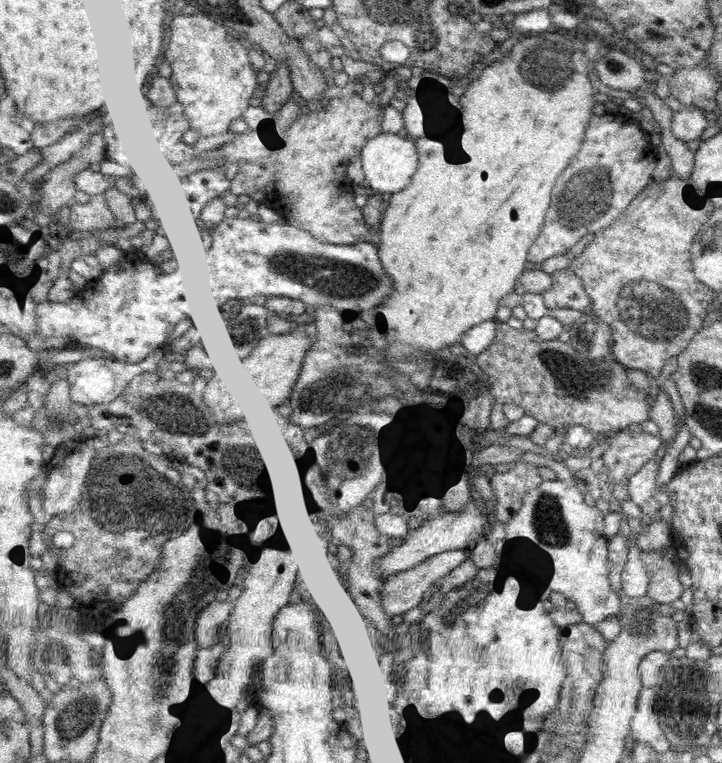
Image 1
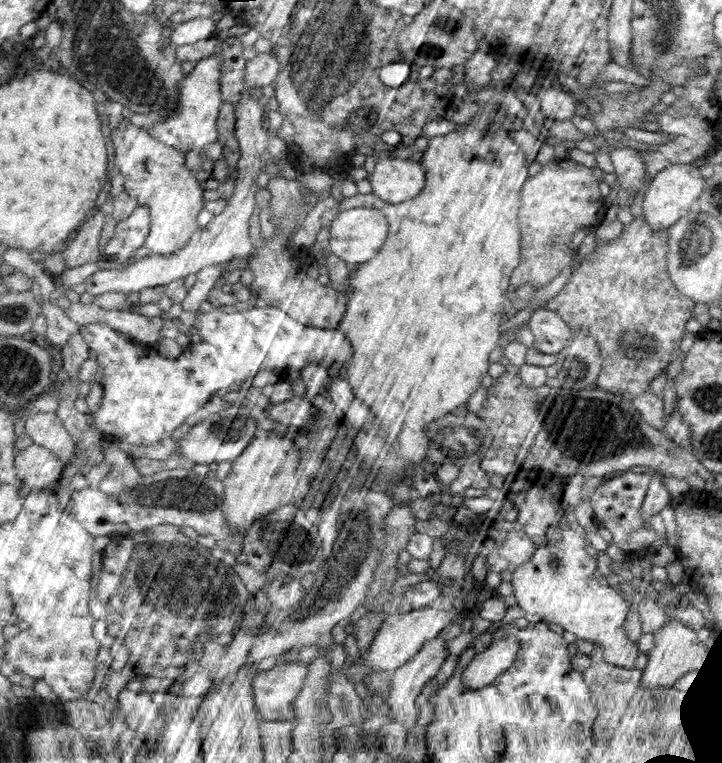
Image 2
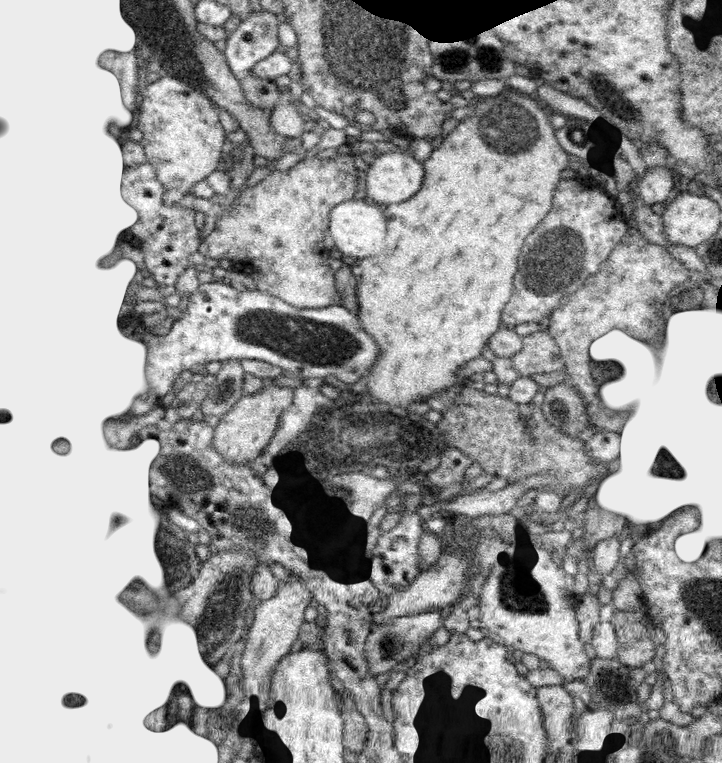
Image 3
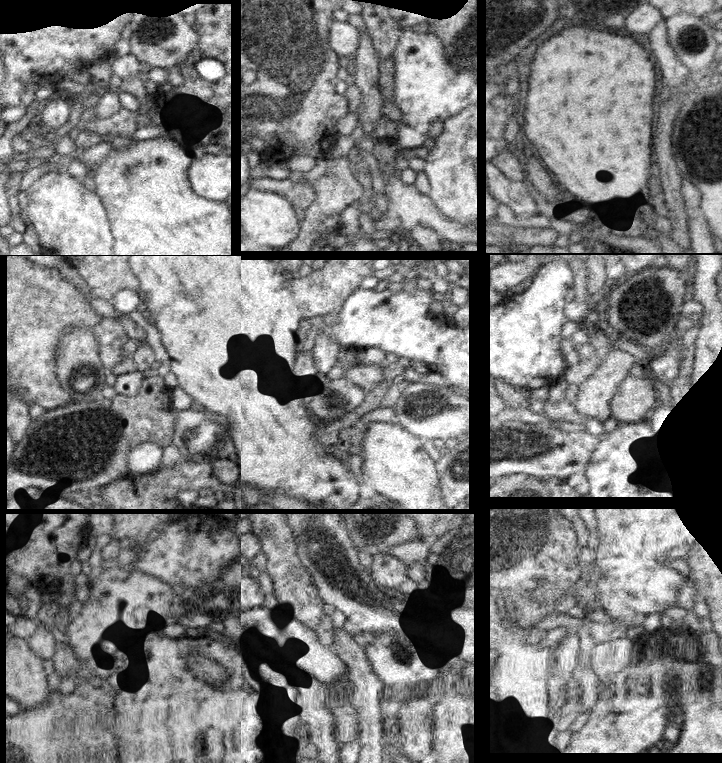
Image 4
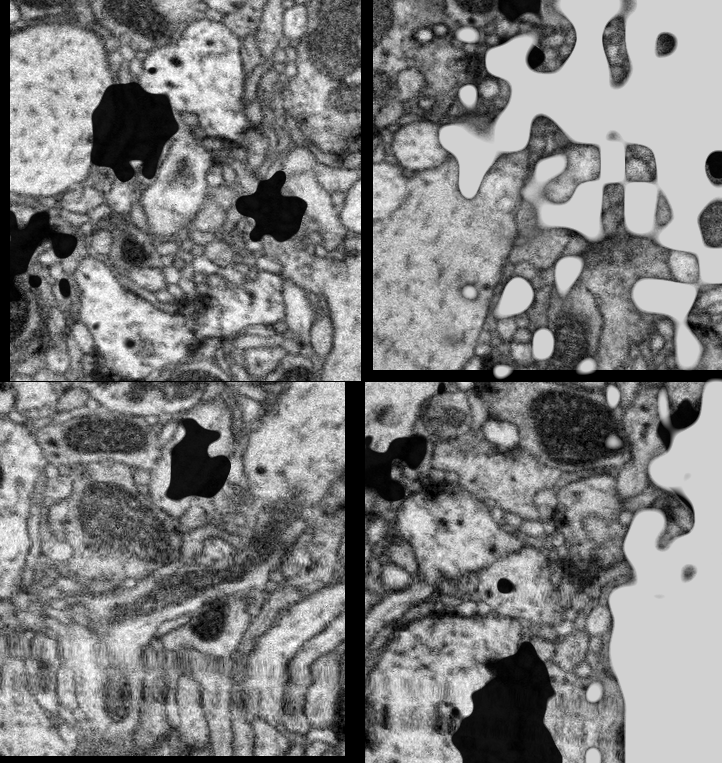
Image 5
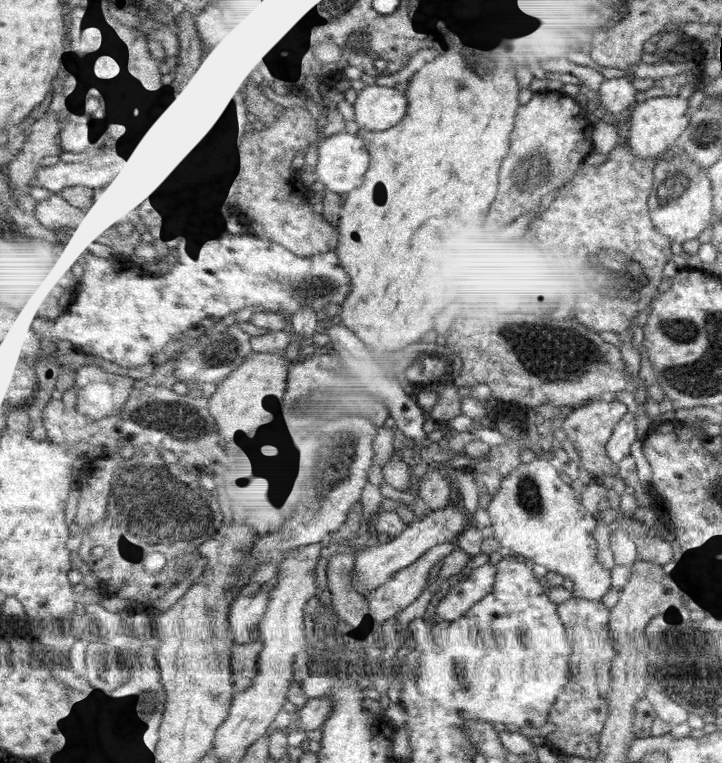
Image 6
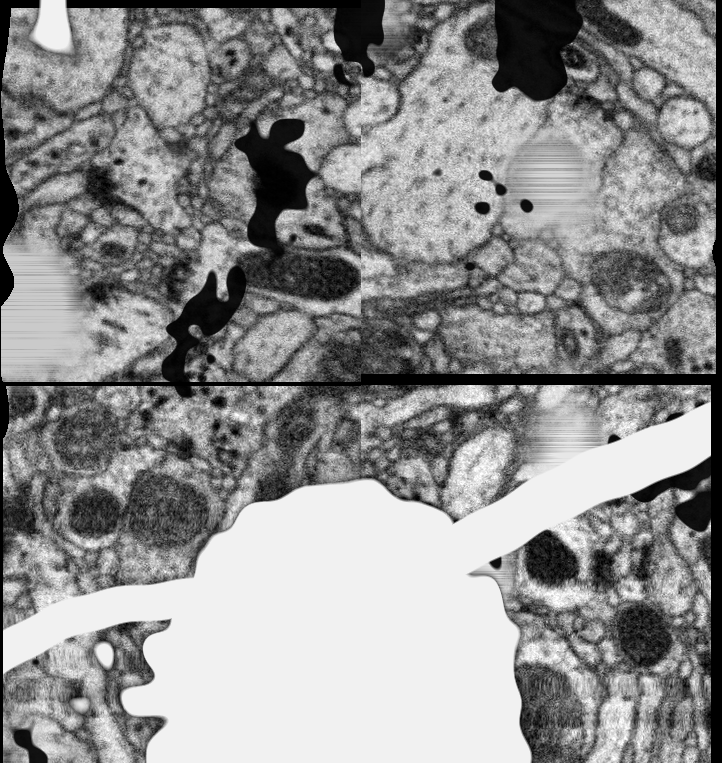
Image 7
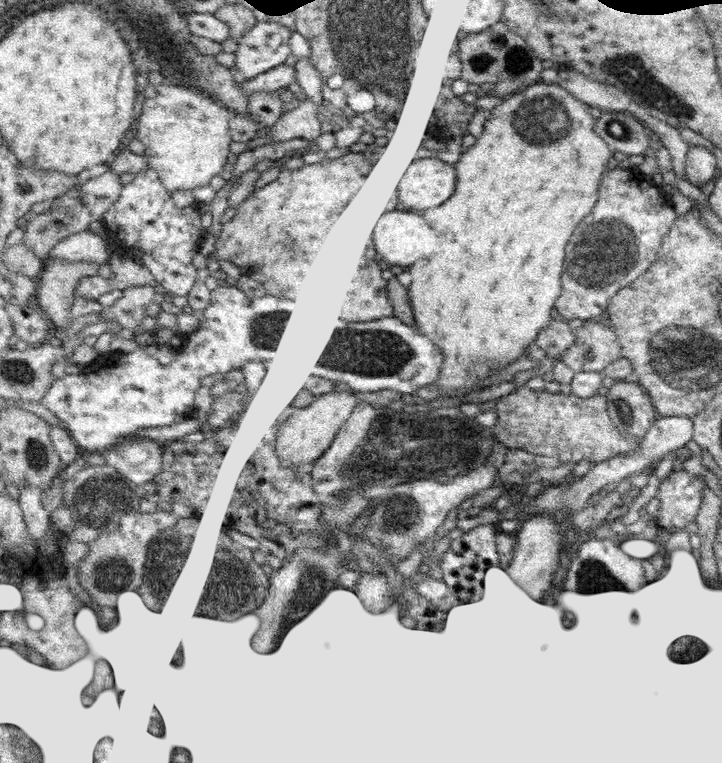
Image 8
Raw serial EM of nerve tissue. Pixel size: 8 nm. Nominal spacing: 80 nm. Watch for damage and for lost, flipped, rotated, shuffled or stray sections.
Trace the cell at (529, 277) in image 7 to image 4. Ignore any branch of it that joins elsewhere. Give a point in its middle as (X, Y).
(110, 337)

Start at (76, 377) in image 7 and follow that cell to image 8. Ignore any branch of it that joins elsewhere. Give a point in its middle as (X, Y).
(134, 391)

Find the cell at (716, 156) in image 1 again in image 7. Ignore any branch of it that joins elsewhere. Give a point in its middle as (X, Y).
(684, 122)

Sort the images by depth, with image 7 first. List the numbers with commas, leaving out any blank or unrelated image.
7, 8, 3, 1, 6, 2, 4, 5

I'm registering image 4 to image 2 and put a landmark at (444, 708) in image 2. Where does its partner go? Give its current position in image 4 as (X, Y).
(242, 707)

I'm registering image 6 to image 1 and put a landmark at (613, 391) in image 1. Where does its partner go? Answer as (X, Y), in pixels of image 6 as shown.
(579, 359)

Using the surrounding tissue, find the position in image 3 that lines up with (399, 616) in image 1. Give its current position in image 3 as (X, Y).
(375, 679)

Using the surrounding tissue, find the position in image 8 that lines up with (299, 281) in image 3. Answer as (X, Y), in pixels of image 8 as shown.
(352, 296)

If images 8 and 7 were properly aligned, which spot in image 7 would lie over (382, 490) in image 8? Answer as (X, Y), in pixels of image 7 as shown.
(336, 412)

